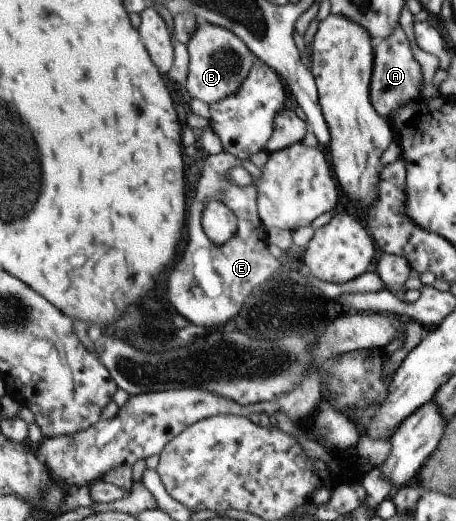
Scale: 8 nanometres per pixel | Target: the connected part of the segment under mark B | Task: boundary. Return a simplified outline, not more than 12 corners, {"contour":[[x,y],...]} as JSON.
{"contour":[[207,21],[187,47],[186,91],[209,105],[236,94],[258,59]]}

